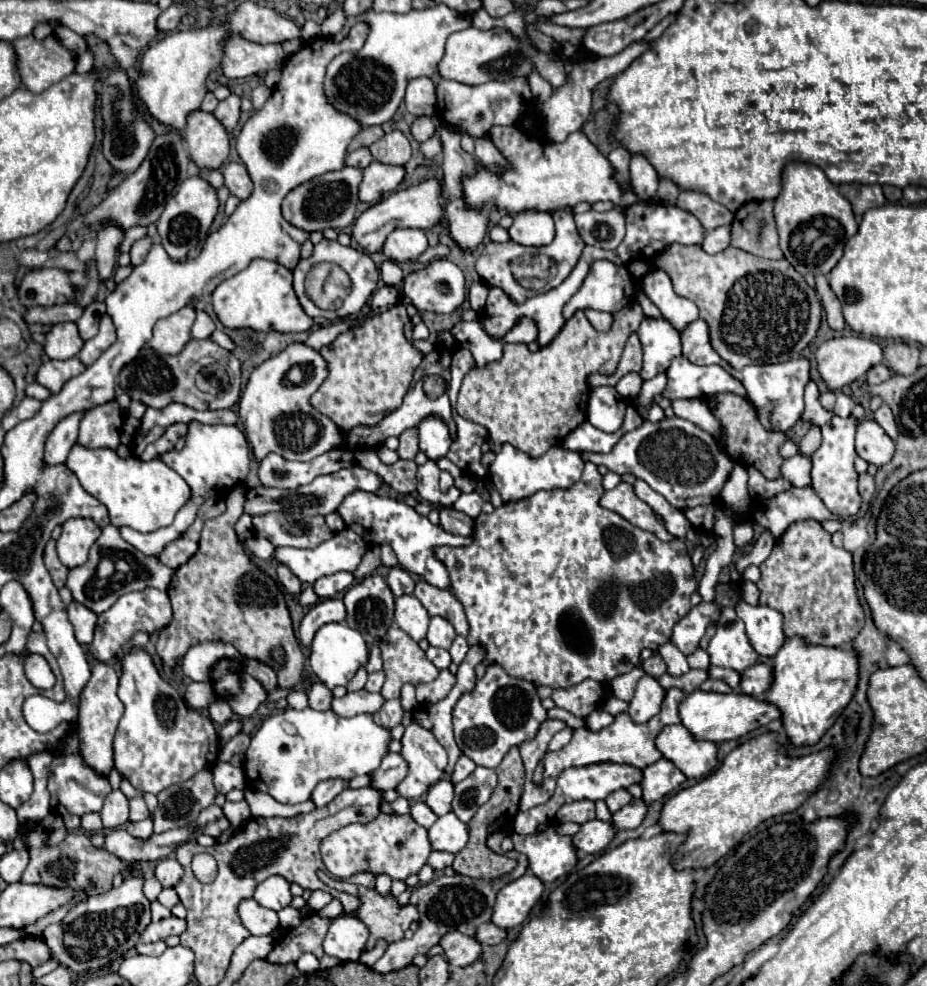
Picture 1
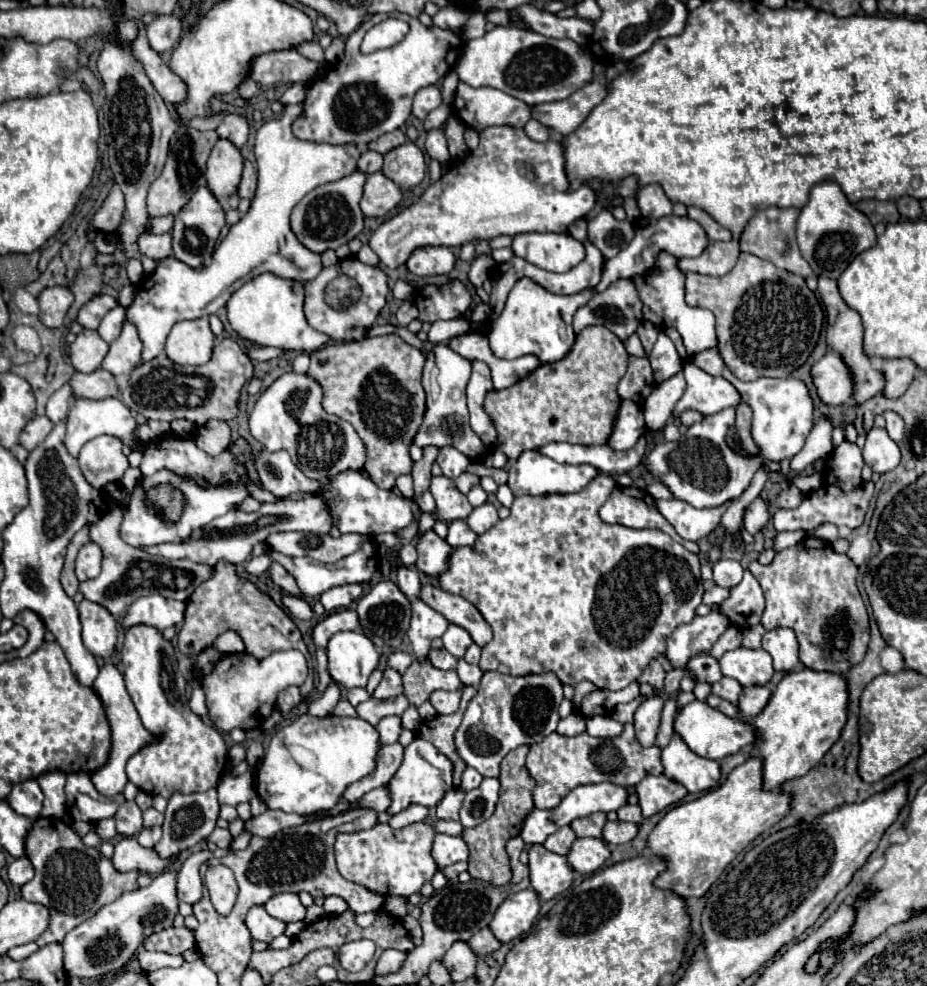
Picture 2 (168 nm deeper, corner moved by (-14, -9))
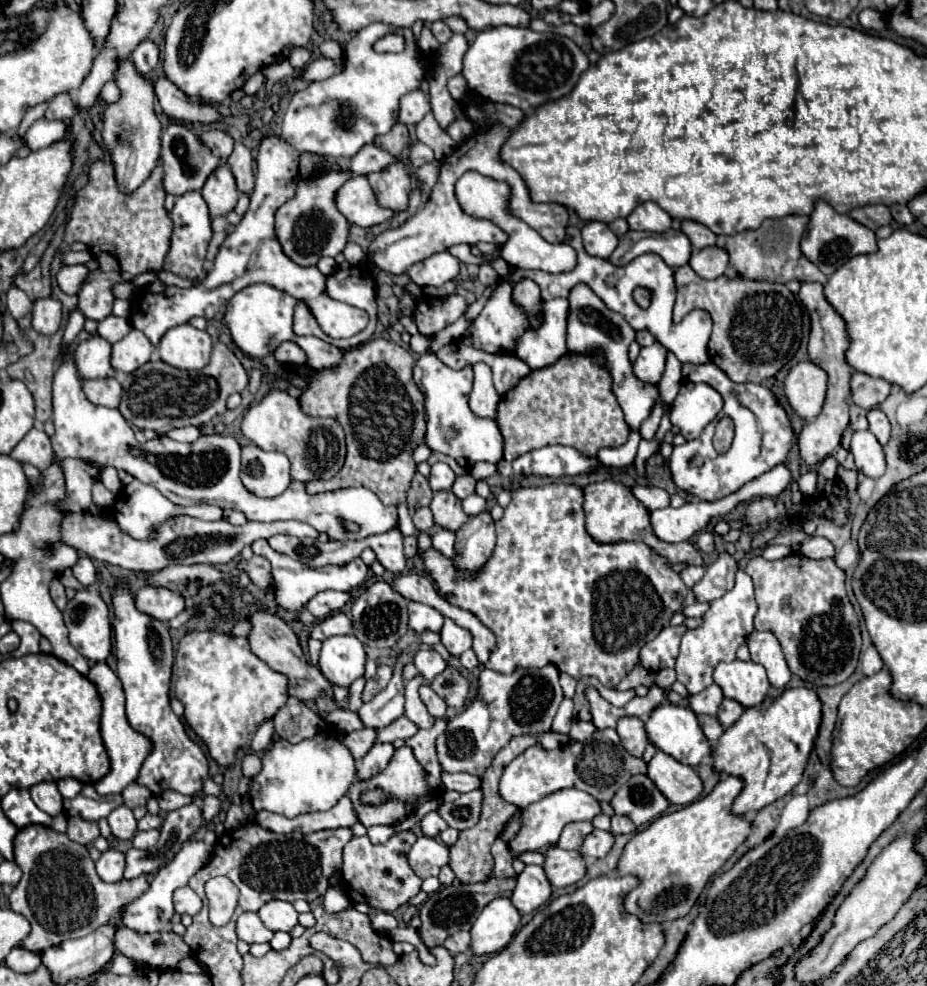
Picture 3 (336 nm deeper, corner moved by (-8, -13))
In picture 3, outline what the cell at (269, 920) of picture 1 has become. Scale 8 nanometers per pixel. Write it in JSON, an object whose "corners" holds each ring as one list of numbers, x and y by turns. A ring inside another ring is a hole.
{"corners":[[243,912,237,918,237,936,239,940,253,944,253,942,269,942,273,938,273,932,265,928,257,912]]}

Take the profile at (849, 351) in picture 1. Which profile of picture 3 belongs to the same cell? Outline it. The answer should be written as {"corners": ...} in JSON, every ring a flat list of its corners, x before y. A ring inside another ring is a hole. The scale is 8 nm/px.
{"corners":[[813,362,795,364,783,382,787,404,793,412,805,422,813,422,821,412,825,392,827,392,827,374]]}

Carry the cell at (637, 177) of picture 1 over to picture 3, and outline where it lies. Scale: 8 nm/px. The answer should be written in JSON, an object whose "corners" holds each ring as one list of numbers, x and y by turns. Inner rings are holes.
{"corners":[[655,202,639,204,631,216,627,218,631,230,645,230,645,232,665,232,671,228,671,216,661,210]]}

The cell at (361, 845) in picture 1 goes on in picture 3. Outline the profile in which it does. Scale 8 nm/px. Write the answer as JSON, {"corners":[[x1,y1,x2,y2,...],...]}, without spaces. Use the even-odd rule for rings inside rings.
{"corners":[[411,830,393,834,385,844,371,844,367,836,351,838,343,848,343,878,347,896,351,886,351,898,357,894,365,904,381,912,393,912,407,904,421,890,421,878,409,868,407,862,407,852,413,842,415,834]]}

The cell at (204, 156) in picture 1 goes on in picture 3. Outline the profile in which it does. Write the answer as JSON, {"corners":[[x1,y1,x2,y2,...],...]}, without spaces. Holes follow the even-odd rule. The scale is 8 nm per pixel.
{"corners":[[221,164,205,182,203,190,201,190,207,206,209,206,209,216,217,218,217,216,227,216,239,198,239,190,235,186,235,178,233,172,227,164]]}

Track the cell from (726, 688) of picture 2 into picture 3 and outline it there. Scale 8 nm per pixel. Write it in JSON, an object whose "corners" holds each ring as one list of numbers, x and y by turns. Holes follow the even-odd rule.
{"corners":[[713,684,713,686,705,688,703,692,689,696,689,710,693,710,697,716,701,716,701,714,715,716,721,706,721,700,723,700,721,688,717,684]]}

